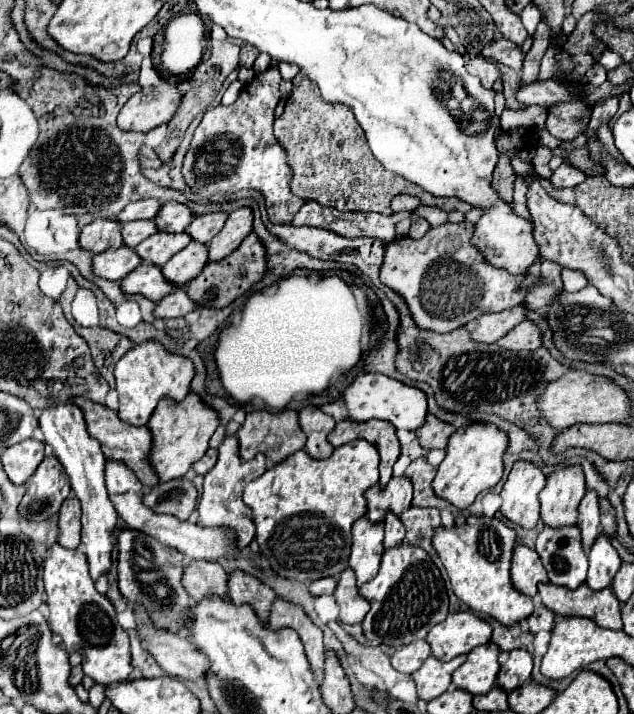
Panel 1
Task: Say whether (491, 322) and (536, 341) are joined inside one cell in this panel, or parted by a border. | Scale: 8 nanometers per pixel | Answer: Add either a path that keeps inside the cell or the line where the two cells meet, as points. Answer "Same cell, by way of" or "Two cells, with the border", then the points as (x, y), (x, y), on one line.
Two cells, with the border (496, 343), (504, 335), (512, 332), (516, 325), (526, 320)

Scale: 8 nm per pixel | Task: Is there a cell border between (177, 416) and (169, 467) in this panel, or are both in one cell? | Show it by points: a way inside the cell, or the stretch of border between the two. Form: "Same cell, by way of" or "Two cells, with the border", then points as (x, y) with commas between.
Same cell, by way of (188, 448), (172, 468)

